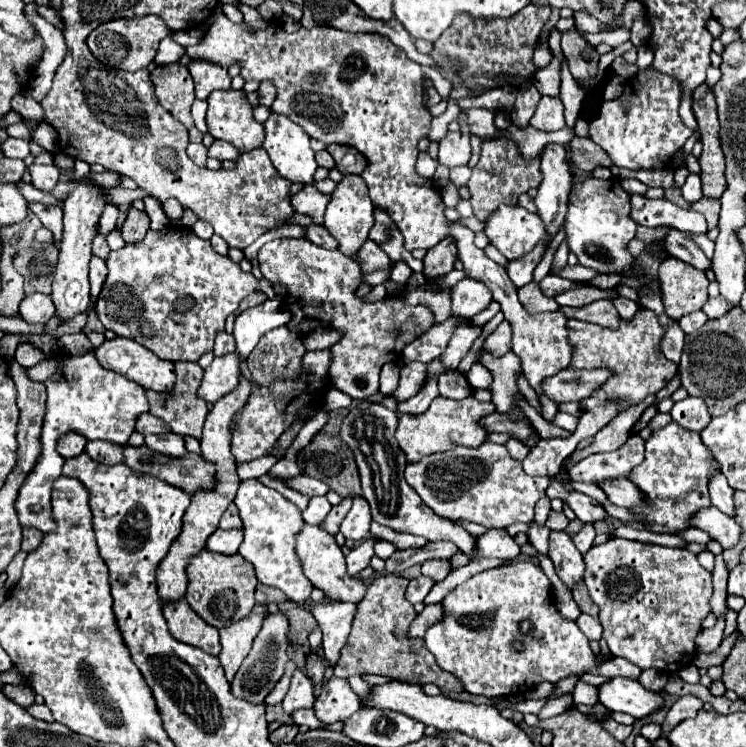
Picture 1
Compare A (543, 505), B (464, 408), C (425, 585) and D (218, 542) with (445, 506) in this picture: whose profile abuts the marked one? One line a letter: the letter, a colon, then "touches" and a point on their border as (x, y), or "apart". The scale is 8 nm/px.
A: touches (535, 507)
B: touches (448, 450)
C: apart
D: apart

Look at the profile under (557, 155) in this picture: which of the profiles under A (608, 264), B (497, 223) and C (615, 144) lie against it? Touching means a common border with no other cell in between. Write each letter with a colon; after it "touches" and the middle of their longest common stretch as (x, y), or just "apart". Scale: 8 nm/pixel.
A: touches (567, 203)
B: touches (544, 224)
C: apart

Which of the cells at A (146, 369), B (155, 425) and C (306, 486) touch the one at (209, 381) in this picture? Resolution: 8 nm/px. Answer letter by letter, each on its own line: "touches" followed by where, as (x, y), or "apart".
A: apart
B: apart
C: apart

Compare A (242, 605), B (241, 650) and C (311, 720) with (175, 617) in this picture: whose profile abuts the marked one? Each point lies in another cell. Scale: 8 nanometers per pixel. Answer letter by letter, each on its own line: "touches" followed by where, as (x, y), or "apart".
A: touches (199, 615)
B: touches (219, 642)
C: apart

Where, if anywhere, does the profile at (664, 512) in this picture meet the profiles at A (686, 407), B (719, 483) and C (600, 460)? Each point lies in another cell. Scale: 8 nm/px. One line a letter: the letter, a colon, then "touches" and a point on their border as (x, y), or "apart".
A: touches (685, 428)
B: touches (708, 488)
C: touches (642, 462)

